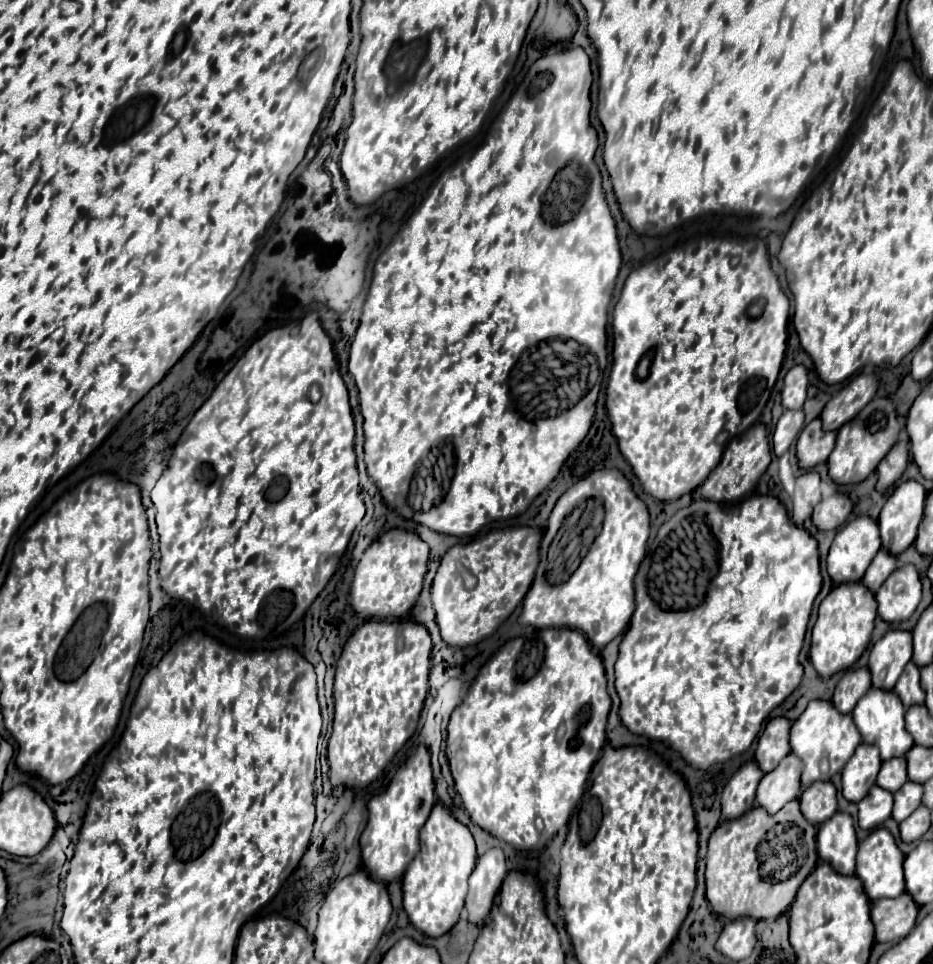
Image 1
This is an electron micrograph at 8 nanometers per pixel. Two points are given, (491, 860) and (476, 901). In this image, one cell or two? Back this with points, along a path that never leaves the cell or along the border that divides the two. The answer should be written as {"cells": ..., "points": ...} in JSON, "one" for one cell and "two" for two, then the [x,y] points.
{"cells":"one","points":[[481,874]]}

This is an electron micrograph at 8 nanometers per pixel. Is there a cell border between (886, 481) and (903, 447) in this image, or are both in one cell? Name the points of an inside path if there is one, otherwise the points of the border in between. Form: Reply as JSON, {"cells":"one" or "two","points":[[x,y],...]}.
{"cells":"one","points":[[899,464]]}

